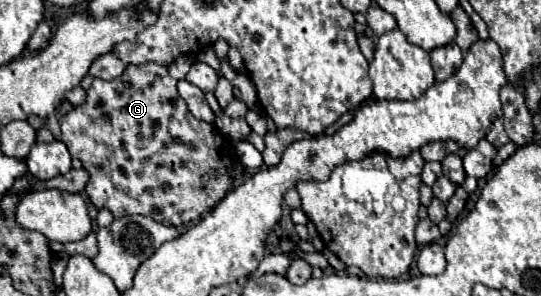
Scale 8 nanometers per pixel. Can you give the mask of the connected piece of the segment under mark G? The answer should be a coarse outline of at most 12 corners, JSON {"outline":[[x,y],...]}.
{"outline":[[166,67],[94,79],[62,119],[116,219],[188,225],[230,189],[224,137]]}

